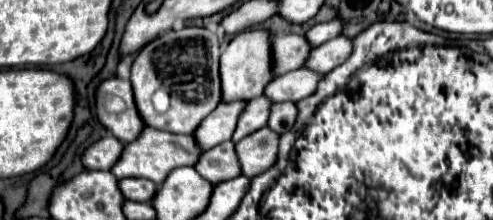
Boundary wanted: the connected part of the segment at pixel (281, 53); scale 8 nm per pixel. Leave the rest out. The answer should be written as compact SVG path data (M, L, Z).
M284 35L272 39L274 47L274 61L276 61L276 75L288 73L292 69L304 67L312 45L304 35Z

